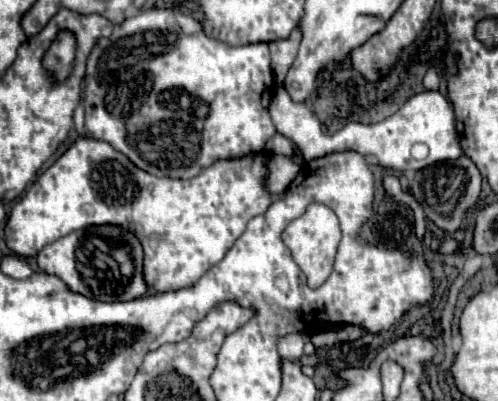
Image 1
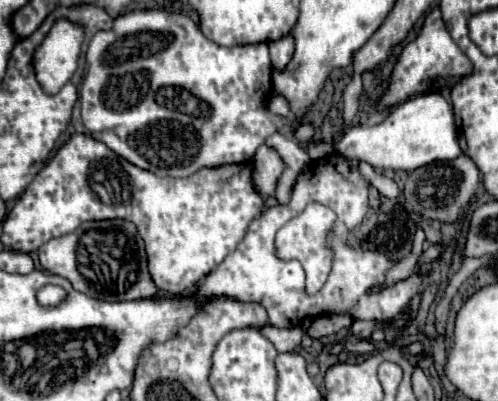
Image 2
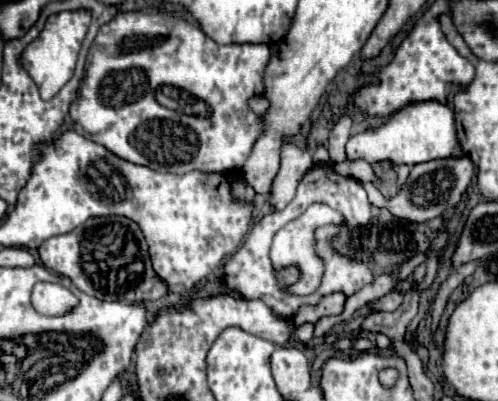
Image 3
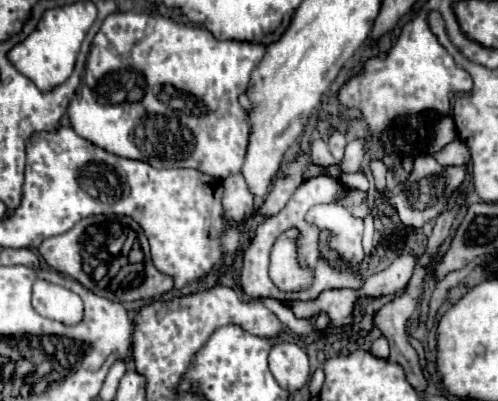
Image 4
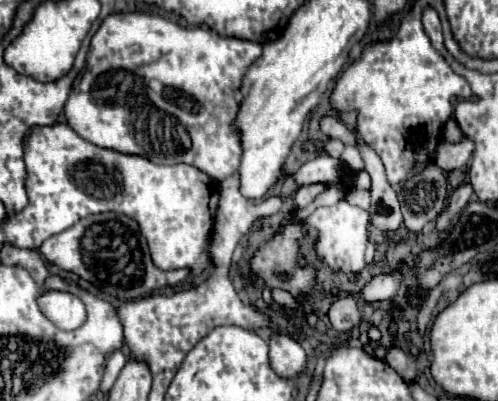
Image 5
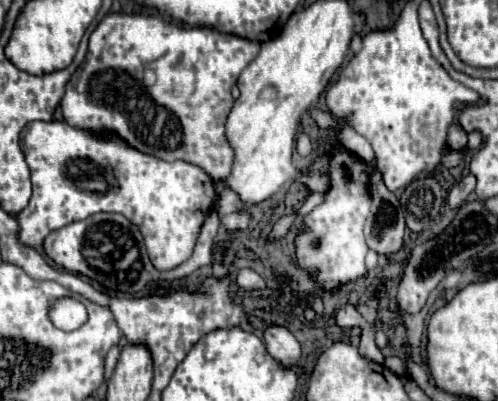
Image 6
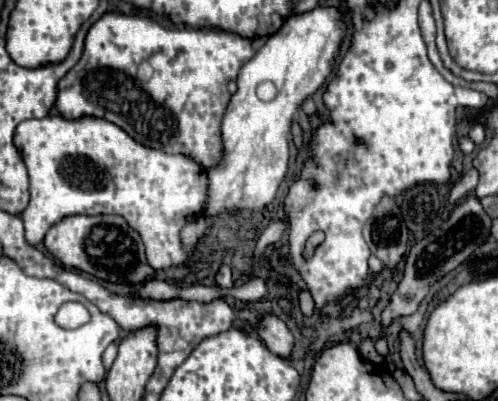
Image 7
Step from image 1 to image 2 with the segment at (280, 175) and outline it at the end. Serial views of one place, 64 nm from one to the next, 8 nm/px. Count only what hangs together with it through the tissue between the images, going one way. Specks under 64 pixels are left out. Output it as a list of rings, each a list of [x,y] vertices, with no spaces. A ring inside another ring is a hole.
[[[262,144],[252,156],[250,164],[256,164],[256,176],[252,176],[252,182],[256,184],[256,188],[260,188],[260,194],[274,196],[276,182],[284,170],[284,162],[278,152],[268,144]]]

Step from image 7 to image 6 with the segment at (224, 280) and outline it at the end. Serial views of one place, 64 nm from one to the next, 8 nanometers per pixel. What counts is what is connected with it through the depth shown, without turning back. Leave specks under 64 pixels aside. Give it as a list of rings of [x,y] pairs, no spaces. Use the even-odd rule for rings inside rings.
[[[212,210],[208,214],[208,220],[204,222],[204,228],[200,230],[200,236],[198,236],[198,242],[196,242],[196,248],[194,248],[194,254],[190,256],[190,260],[186,260],[182,266],[172,268],[168,272],[158,272],[152,266],[140,230],[122,214],[94,214],[94,216],[88,216],[86,220],[76,220],[72,224],[66,224],[64,228],[58,228],[46,236],[44,250],[58,266],[66,268],[68,272],[84,274],[90,280],[104,286],[106,290],[120,290],[120,292],[128,292],[128,294],[138,294],[138,292],[144,292],[144,288],[150,290],[154,284],[158,284],[162,280],[184,278],[204,264],[212,265],[215,277],[229,276],[228,267],[222,264],[211,264],[210,261],[212,240],[218,232],[218,224],[220,224],[218,212]]]

